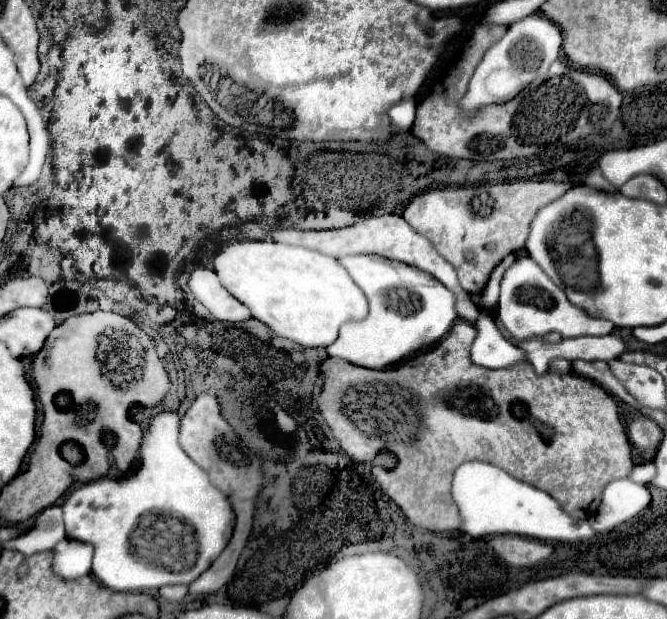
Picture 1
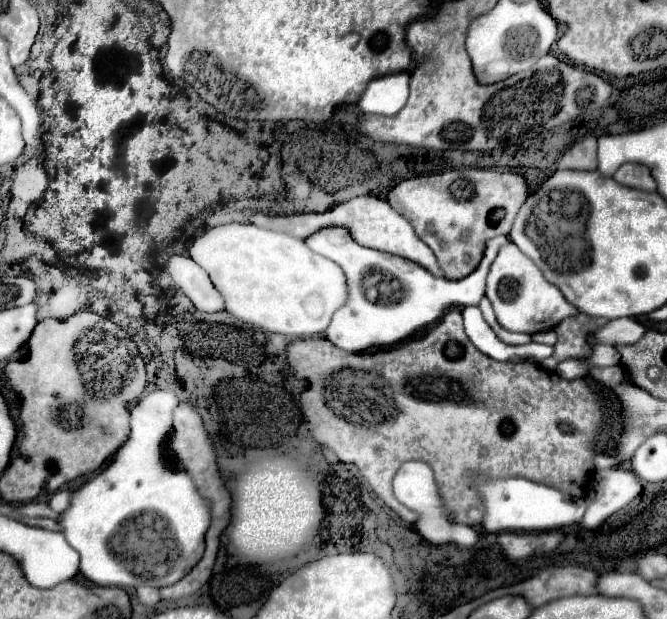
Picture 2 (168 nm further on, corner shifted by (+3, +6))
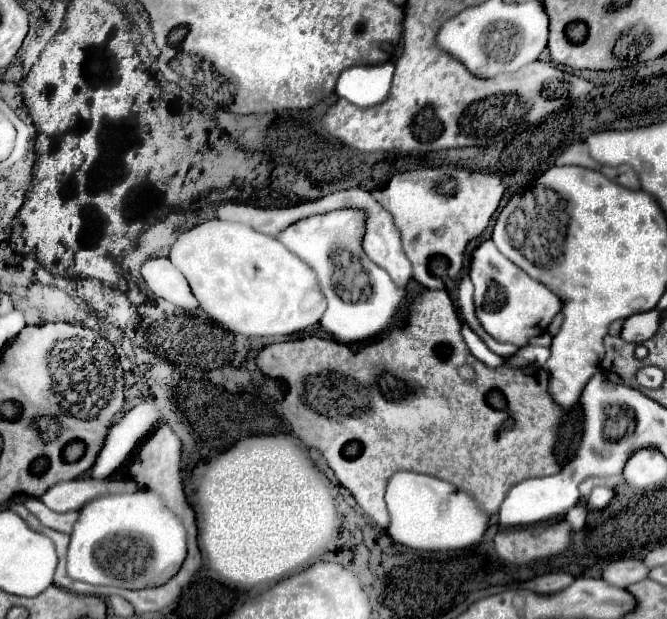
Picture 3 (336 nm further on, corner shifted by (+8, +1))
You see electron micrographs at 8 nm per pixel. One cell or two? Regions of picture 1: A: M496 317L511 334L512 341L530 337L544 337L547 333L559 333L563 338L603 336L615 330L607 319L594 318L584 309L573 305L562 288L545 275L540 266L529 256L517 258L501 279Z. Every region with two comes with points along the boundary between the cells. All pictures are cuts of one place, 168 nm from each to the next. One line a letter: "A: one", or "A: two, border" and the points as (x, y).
A: one

